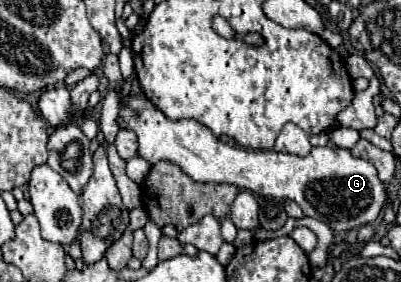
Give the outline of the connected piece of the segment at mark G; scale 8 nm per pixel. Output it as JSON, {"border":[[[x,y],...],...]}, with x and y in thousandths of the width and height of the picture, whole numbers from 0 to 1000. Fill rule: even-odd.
{"border":[[[317,333],[297,369],[297,454],[332,461],[347,496],[342,546],[372,582],[416,567],[441,582],[496,652],[586,652],[661,702],[721,702],[741,716],[761,766],[810,787],[825,816],[865,823],[940,780],[960,730],[960,667],[920,567],[875,553],[855,525],[781,525],[771,553],[726,553],[686,532],[616,532],[576,518],[481,426],[421,426],[362,333]]]}

